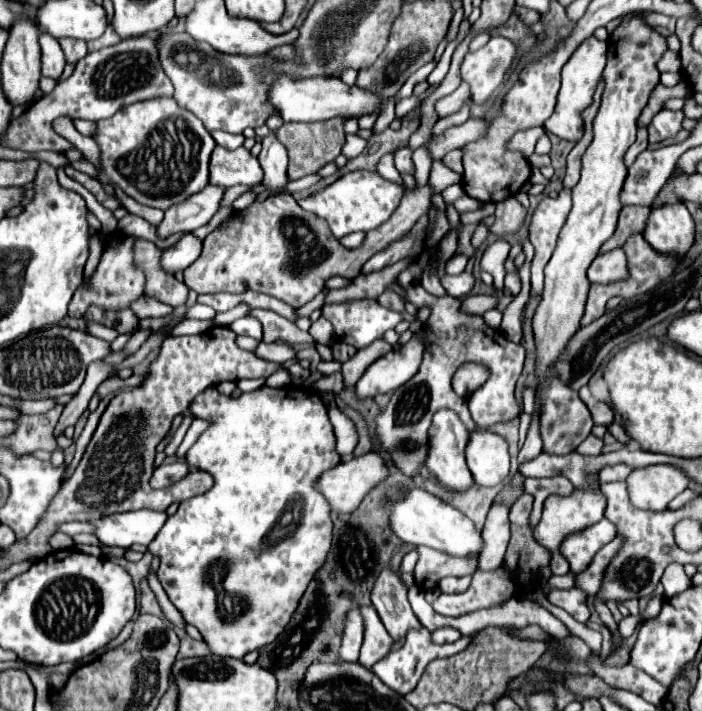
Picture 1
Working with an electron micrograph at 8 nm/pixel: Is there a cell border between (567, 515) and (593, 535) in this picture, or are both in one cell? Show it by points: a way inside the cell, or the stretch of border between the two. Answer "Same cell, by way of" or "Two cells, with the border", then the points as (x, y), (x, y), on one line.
Two cells, with the border (571, 571), (570, 563), (561, 555), (559, 549), (561, 541), (569, 533), (593, 526), (605, 517)

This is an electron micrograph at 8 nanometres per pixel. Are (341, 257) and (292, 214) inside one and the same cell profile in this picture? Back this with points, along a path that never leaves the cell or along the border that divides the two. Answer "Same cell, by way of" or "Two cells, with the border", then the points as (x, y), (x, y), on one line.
Same cell, by way of (298, 212)

